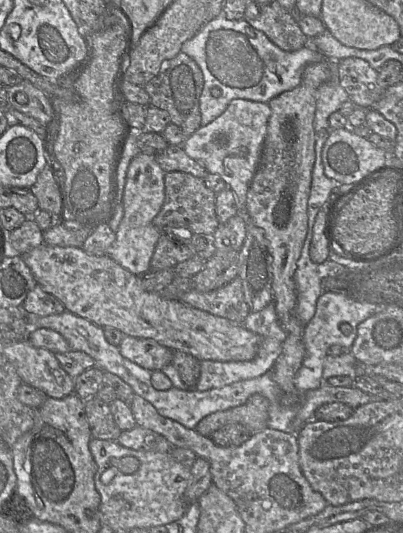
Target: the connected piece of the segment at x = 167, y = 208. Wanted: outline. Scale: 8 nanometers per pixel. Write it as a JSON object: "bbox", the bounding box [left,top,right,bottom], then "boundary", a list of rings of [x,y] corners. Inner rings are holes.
{"bbox":[153,172,220,235],"boundary":[[[168,172],[165,174],[165,201],[153,221],[159,229],[169,224],[183,223],[194,233],[213,235],[220,225],[216,214],[216,194],[204,183],[204,180],[185,172]]]}

